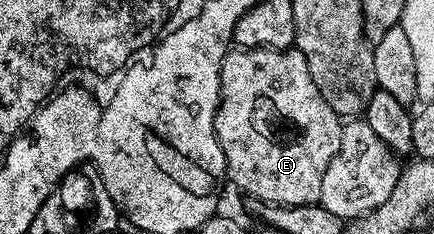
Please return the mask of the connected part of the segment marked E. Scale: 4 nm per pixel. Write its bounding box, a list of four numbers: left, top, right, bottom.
[215,47,344,206]

